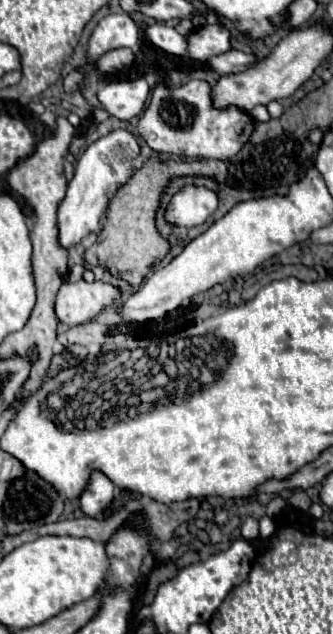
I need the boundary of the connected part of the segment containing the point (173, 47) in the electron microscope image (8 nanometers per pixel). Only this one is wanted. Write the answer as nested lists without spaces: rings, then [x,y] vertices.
[[[148,24],[144,32],[156,48],[160,48],[168,54],[174,54],[174,56],[186,56],[186,46],[188,46],[186,36],[178,34],[172,26]]]

